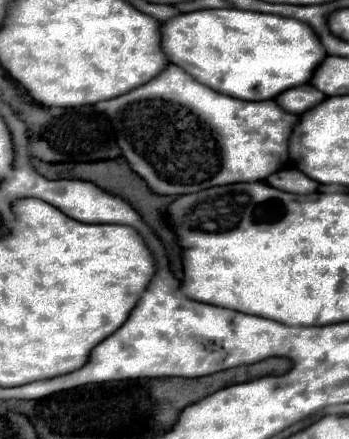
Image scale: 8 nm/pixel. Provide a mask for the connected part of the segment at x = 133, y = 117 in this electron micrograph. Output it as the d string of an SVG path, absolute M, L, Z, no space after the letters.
M175 64L165 68L163 74L143 88L99 102L97 110L105 112L109 120L113 120L121 152L125 152L129 166L147 182L147 186L157 194L175 196L235 182L267 180L267 176L289 164L289 136L299 120L295 114L285 112L275 100L245 102L213 92Z

